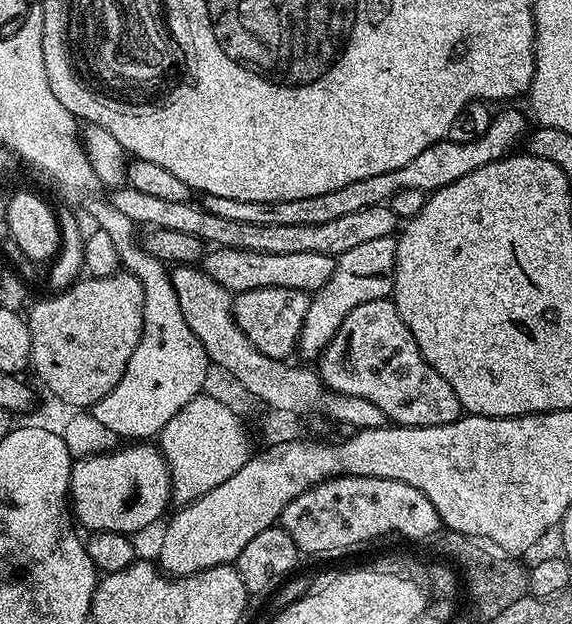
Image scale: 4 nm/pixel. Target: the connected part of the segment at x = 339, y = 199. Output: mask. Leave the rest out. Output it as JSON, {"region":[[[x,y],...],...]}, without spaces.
{"region":[[[507,105],[504,111],[496,110],[491,116],[489,129],[477,141],[453,141],[442,139],[440,143],[429,145],[429,149],[421,149],[409,165],[401,165],[401,169],[393,169],[389,173],[377,173],[377,177],[369,177],[365,181],[353,181],[353,185],[341,185],[341,189],[333,189],[330,193],[317,193],[317,197],[301,197],[297,201],[237,201],[229,197],[213,197],[203,195],[201,206],[217,217],[229,217],[229,221],[253,221],[253,225],[322,225],[324,221],[333,221],[337,217],[345,217],[345,213],[357,213],[357,209],[369,209],[386,204],[401,190],[417,189],[430,193],[445,185],[453,185],[453,181],[461,181],[465,173],[473,173],[473,169],[481,169],[481,165],[489,165],[502,159],[516,150],[515,147],[524,142],[529,134],[528,116]]]}

